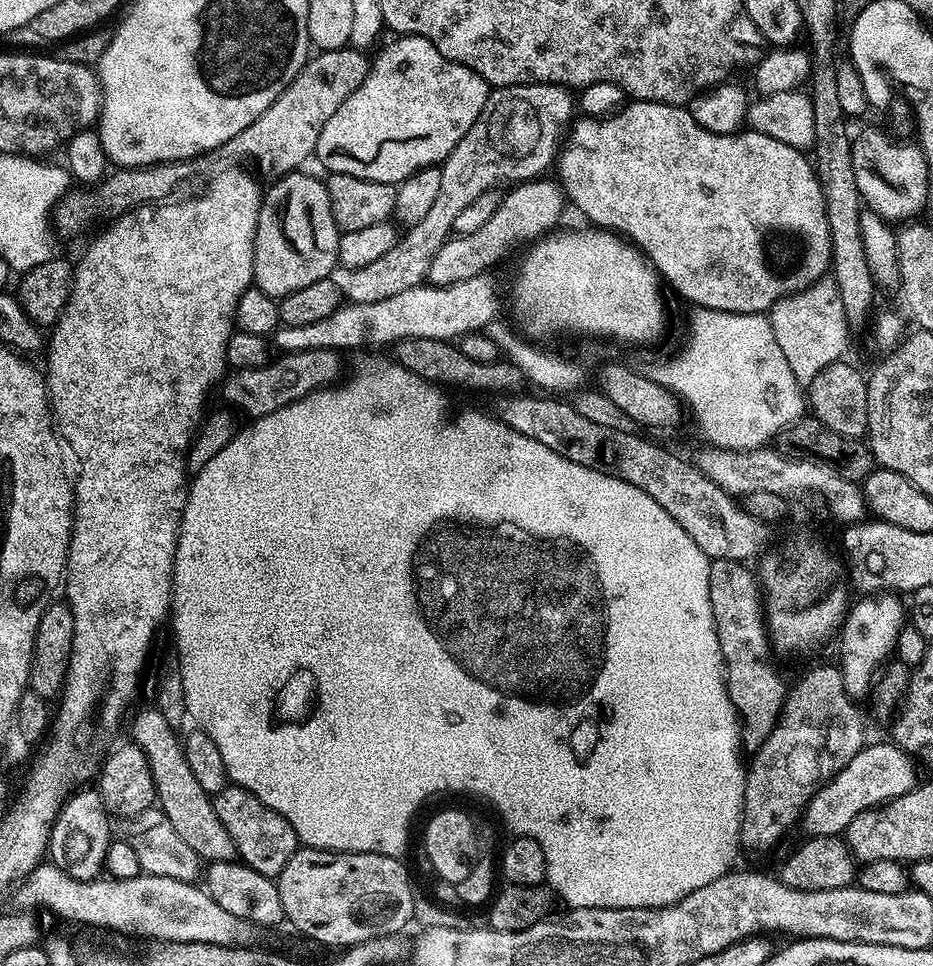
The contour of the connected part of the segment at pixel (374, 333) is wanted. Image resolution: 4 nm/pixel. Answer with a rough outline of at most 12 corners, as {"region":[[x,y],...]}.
{"region":[[487,275],[341,303],[276,329],[281,353],[455,341],[487,329]]}

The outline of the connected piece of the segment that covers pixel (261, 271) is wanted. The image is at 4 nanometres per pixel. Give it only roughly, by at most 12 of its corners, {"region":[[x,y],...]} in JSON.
{"region":[[297,170],[260,201],[252,278],[283,298],[337,271],[328,185]]}

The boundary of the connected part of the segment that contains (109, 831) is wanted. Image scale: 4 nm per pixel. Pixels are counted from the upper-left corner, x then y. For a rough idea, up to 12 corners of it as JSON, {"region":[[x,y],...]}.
{"region":[[99,791],[73,792],[48,839],[70,878],[105,871],[114,824]]}

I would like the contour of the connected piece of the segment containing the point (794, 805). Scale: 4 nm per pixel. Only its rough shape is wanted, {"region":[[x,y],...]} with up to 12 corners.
{"region":[[839,667],[787,689],[744,778],[740,846],[768,852],[866,747]]}

